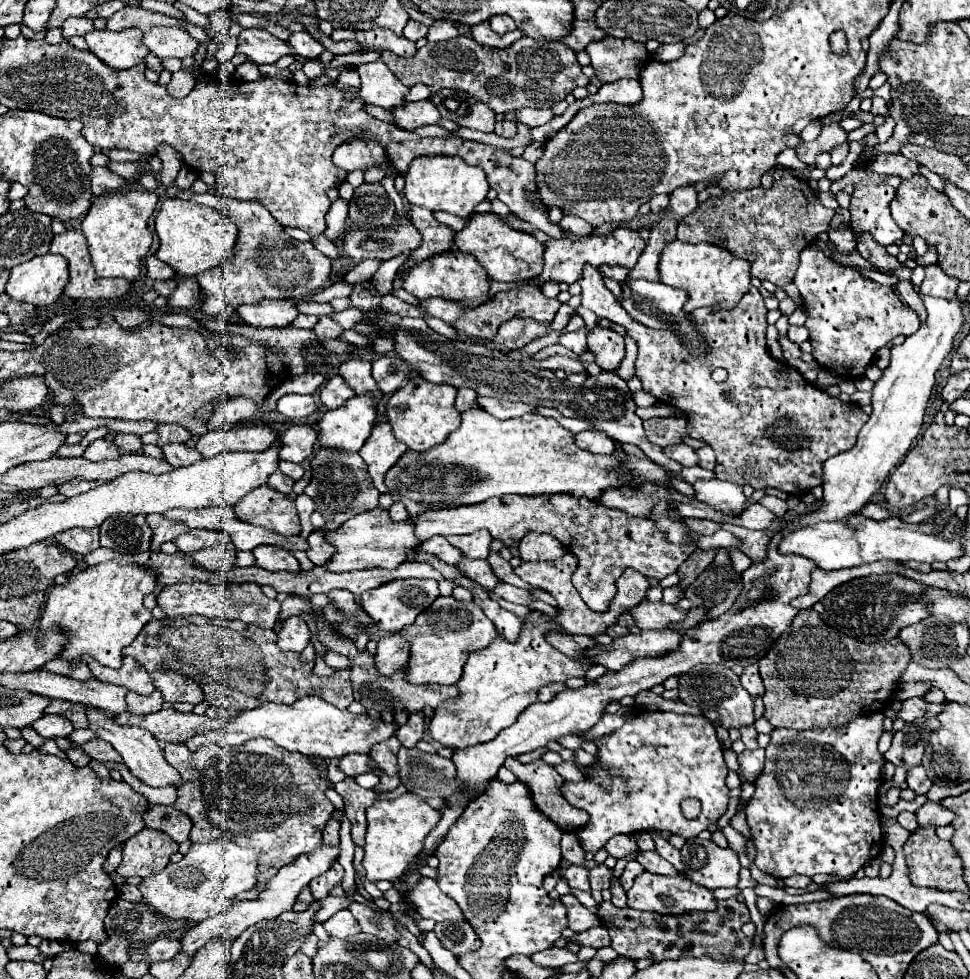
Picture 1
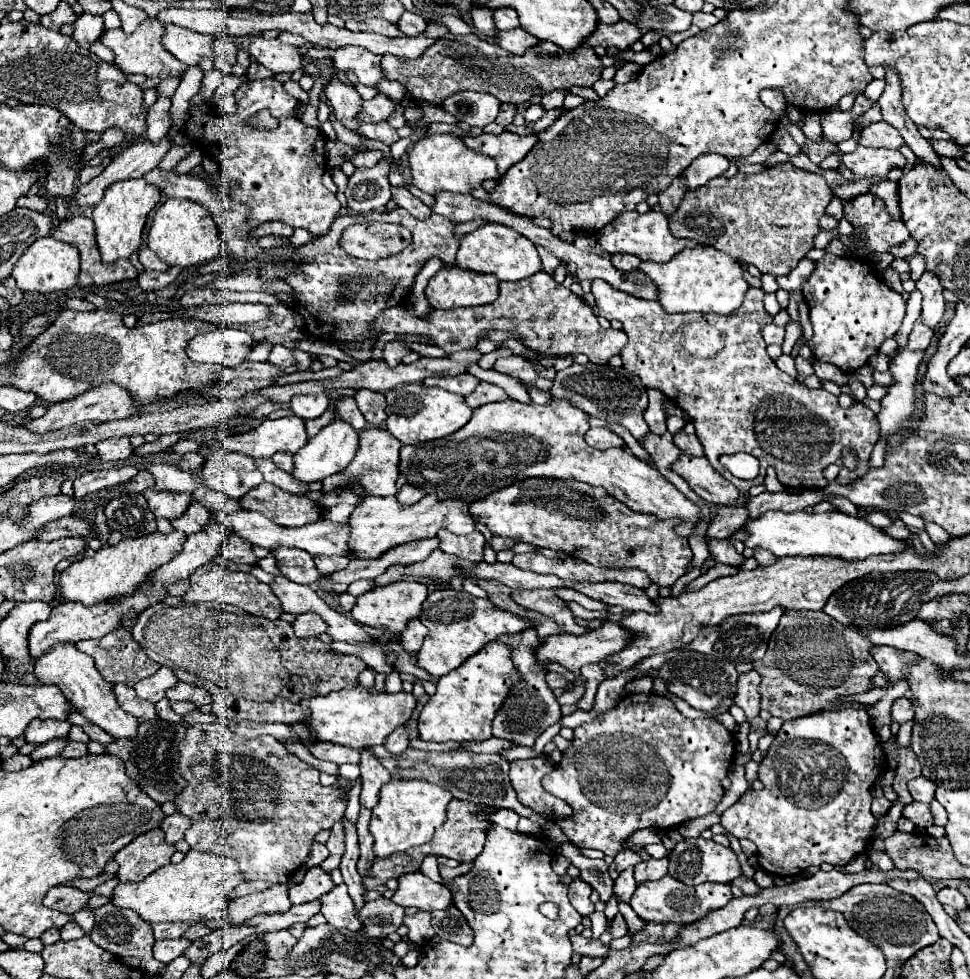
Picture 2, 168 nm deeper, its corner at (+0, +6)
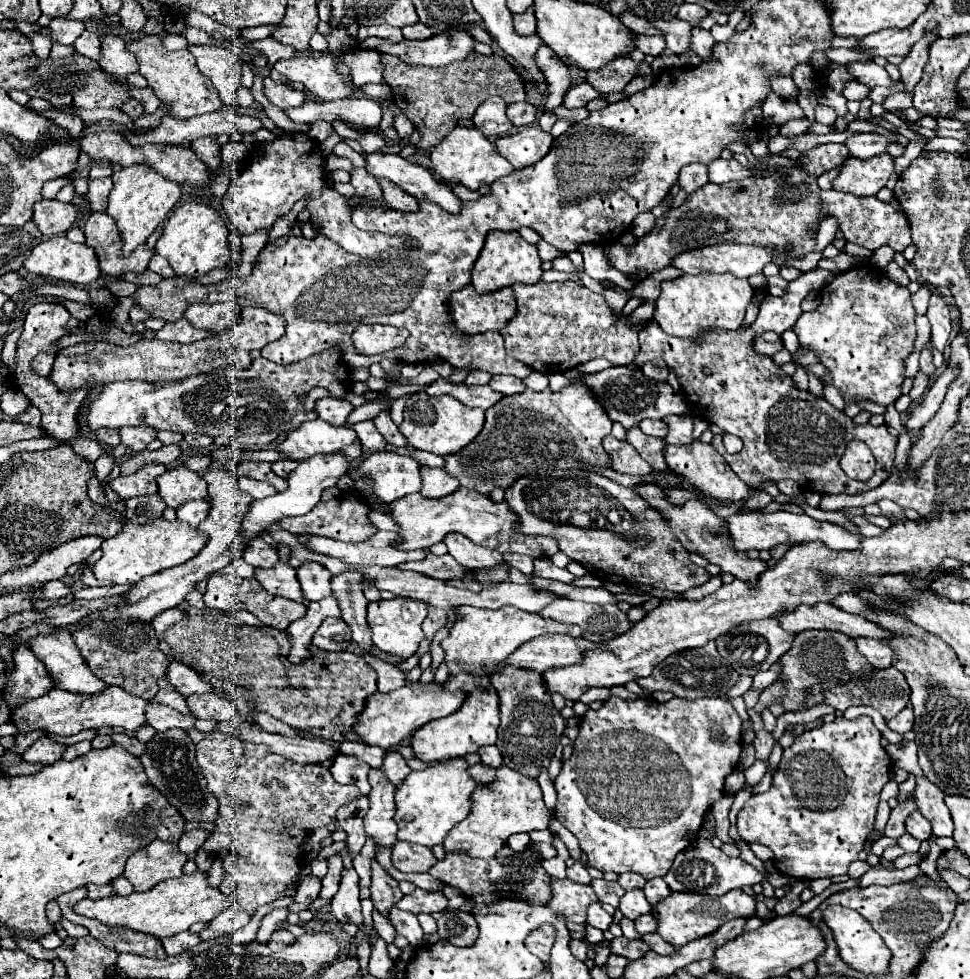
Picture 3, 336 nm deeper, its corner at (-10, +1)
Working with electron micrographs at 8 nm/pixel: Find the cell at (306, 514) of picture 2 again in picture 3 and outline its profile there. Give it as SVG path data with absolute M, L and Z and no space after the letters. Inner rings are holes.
M352 496L352 500L350 498L340 498L340 500L334 498L330 502L318 502L318 506L314 506L314 510L310 510L308 514L282 518L282 522L278 522L278 524L296 536L298 534L314 534L314 536L328 536L328 538L342 540L342 542L362 542L376 532L376 528L366 518L368 510L370 510L368 504L356 496Z

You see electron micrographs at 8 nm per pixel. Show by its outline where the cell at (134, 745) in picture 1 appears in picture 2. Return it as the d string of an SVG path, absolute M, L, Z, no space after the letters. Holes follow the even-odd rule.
M58 643L58 645L50 647L46 653L42 653L40 657L34 659L34 667L36 667L34 669L36 679L40 679L40 683L60 687L60 691L68 697L68 701L72 701L72 705L76 705L76 709L80 709L80 713L86 719L90 719L104 731L112 733L112 737L136 737L138 719L134 715L126 713L118 705L112 683L106 681L96 671L92 657L88 657L86 653L80 653L74 647L74 643Z

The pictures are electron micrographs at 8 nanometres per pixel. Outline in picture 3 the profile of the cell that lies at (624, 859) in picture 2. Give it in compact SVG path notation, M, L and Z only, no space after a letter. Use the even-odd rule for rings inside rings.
M626 872L618 878L618 884L624 888L624 890L632 890L632 888L644 888L646 884L646 878L642 878L642 874L632 874L632 872Z

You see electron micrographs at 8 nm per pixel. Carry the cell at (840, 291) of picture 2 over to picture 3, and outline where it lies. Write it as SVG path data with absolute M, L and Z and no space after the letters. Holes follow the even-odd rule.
M868 264L860 268L850 268L834 278L828 286L820 292L820 304L816 310L802 314L794 324L794 332L798 334L800 346L814 350L820 362L830 370L830 376L824 382L834 384L846 398L846 402L858 400L872 400L882 406L892 404L900 396L900 384L904 382L902 362L912 352L912 342L916 336L914 330L914 306L908 288L894 284L886 274Z

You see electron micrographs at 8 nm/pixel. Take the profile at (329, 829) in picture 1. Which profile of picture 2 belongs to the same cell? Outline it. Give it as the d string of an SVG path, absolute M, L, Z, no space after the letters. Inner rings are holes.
M316 843L316 845L314 845L314 849L310 849L308 859L304 861L304 865L306 865L308 869L310 869L310 867L318 867L326 857L328 857L328 849L326 849L324 845Z

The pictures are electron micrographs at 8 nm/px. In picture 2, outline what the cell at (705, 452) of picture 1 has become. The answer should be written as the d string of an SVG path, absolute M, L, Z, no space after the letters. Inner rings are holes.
M680 431L680 433L674 435L674 441L676 441L676 445L678 445L680 449L684 449L686 453L688 453L688 451L694 453L694 455L702 455L702 453L704 453L704 449L702 449L702 445L700 445L700 441L698 441L696 435L686 435L684 431Z

